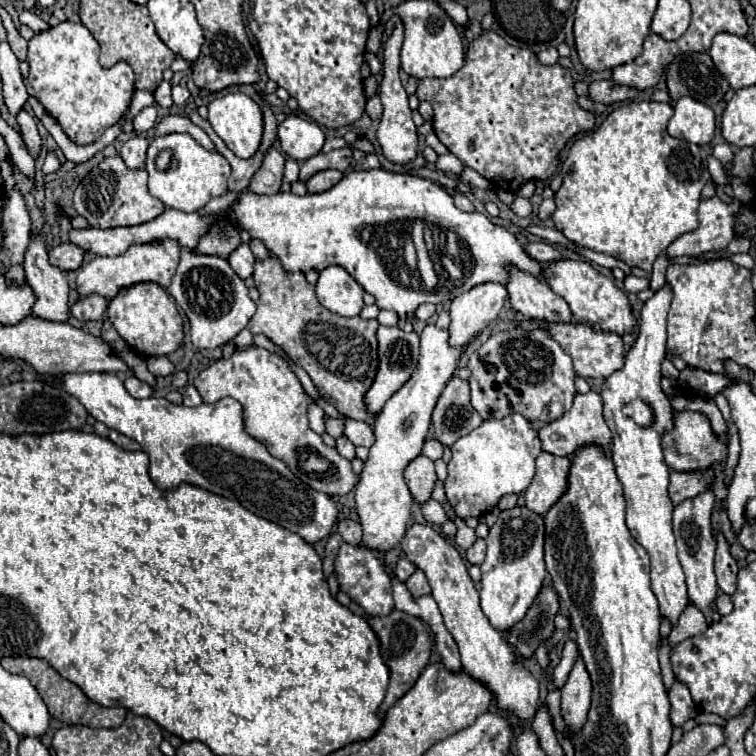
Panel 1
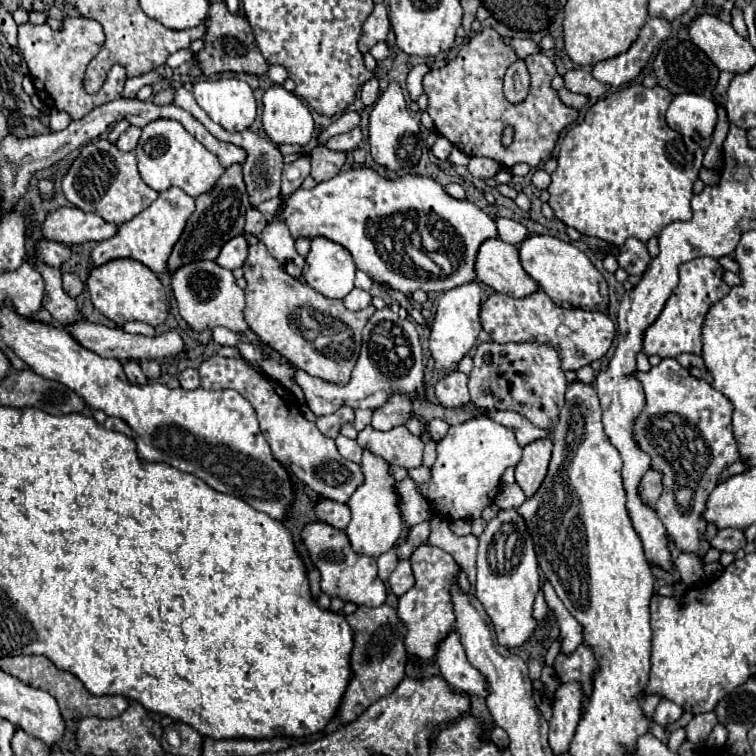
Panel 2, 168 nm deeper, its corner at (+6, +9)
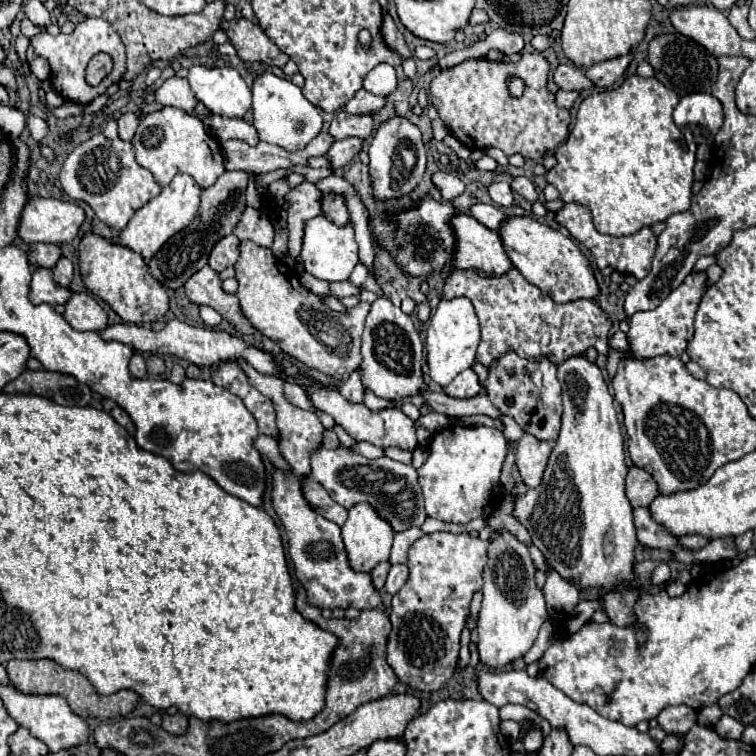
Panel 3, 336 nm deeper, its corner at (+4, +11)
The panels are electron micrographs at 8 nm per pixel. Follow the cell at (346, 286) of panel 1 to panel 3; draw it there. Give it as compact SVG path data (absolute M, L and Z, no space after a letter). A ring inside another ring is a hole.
M326 215L312 217L304 223L302 239L302 263L310 275L324 281L346 281L358 263L358 245L354 241L354 227L346 223L344 227L330 221Z

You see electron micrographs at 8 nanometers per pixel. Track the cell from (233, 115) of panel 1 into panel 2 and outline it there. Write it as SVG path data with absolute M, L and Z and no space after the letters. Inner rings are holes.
M236 77L198 81L192 93L210 119L230 133L248 129L256 119L254 91L246 81Z

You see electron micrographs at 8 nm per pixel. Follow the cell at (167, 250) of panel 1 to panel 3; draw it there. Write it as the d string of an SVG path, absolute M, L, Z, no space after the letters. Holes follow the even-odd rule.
M178 173L170 181L170 185L166 185L162 189L162 193L158 197L150 199L142 209L138 209L134 213L134 217L130 219L126 229L120 233L116 243L130 247L132 251L140 253L148 261L174 233L184 229L196 217L198 207L200 207L200 193L202 193L202 189L194 181L194 177L190 177L186 173Z

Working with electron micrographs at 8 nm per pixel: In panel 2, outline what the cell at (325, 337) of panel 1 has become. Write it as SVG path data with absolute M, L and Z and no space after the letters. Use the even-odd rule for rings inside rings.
M262 241L250 245L250 253L242 269L248 281L244 289L244 321L248 327L264 343L284 355L296 369L334 385L346 385L360 355L362 329L376 307L370 305L362 311L348 311L342 301L316 295L308 283L292 277Z

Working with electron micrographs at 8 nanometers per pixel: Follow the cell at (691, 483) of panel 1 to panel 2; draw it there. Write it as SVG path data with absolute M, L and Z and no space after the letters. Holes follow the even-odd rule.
M650 469L644 475L642 483L640 483L640 495L642 495L642 499L644 499L646 505L654 507L656 501L658 501L658 497L662 495L662 473Z

